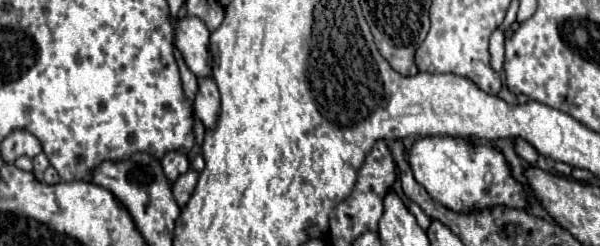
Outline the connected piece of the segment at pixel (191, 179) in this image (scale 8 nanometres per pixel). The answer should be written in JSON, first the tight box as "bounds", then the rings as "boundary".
{"bounds":[171,168,199,208],"boundary":[[[189,168],[185,174],[181,174],[175,182],[171,182],[171,190],[173,190],[173,198],[177,202],[179,208],[183,208],[187,204],[187,200],[191,198],[193,190],[195,190],[195,184],[197,184],[197,178],[199,178],[199,172]]]}

